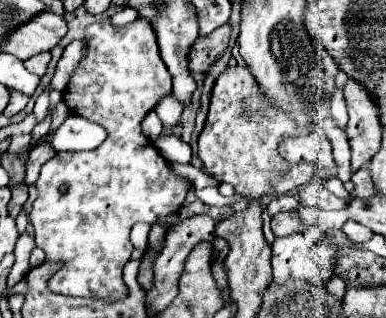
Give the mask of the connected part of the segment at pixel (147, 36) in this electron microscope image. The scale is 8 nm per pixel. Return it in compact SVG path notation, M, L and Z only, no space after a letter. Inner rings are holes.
M105 18L85 28L85 44L87 52L63 92L63 102L71 112L103 126L107 130L107 138L95 150L57 152L55 158L43 164L35 182L39 194L33 202L31 224L35 228L37 246L45 250L45 260L63 262L63 268L53 276L53 280L49 280L49 288L53 292L81 298L107 298L107 302L117 302L129 292L123 282L123 266L129 262L133 252L133 244L129 240L131 226L137 222L155 224L177 212L189 192L189 182L169 168L169 162L141 132L141 120L147 116L147 112L151 112L167 94L171 94L171 76L161 60L153 26L147 20L137 18L131 24L117 28L109 18ZM61 184L67 184L69 188L65 194L59 192Z

